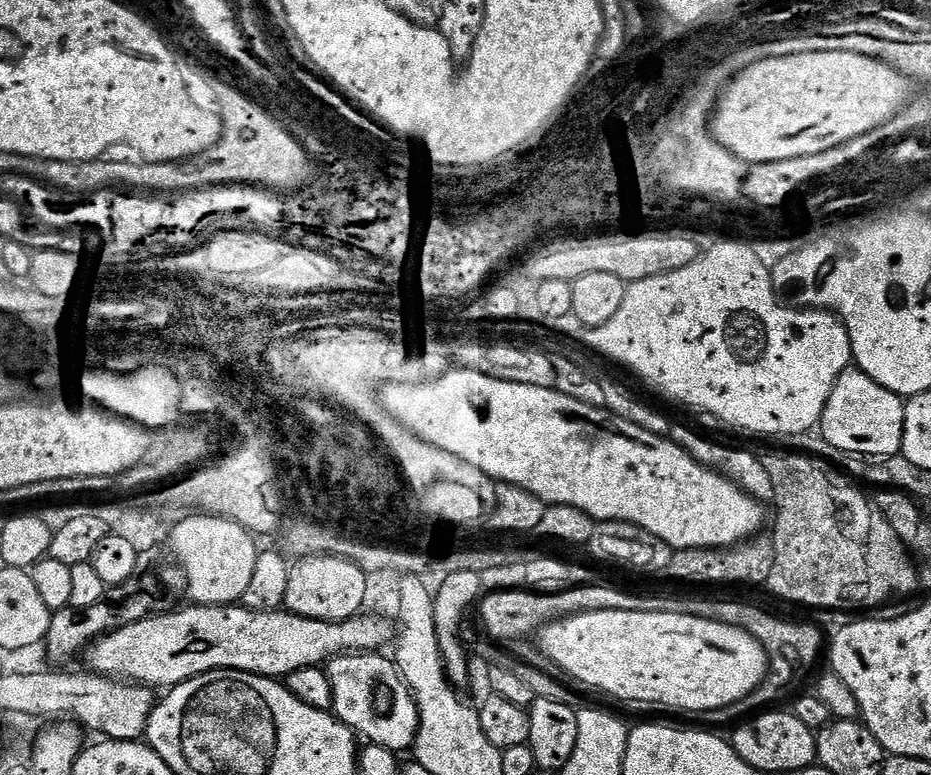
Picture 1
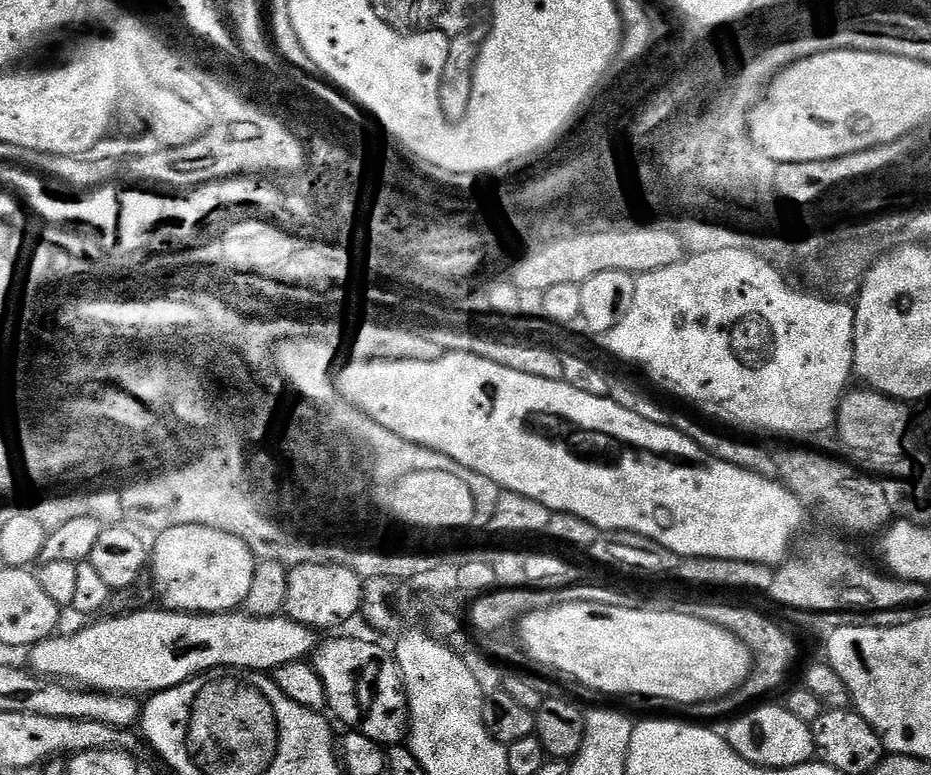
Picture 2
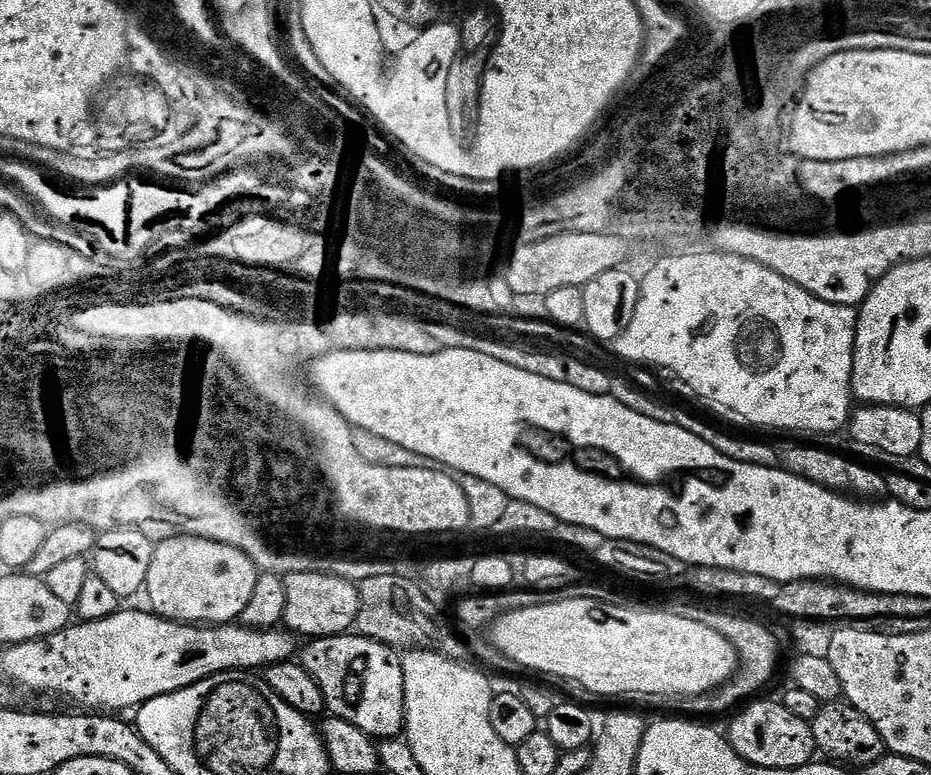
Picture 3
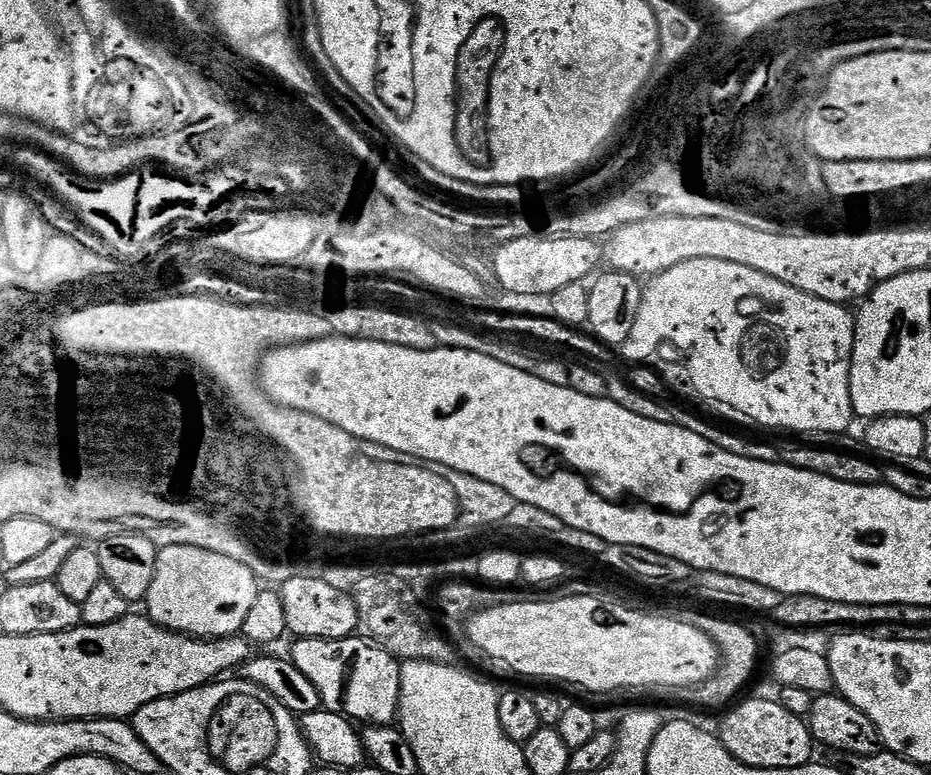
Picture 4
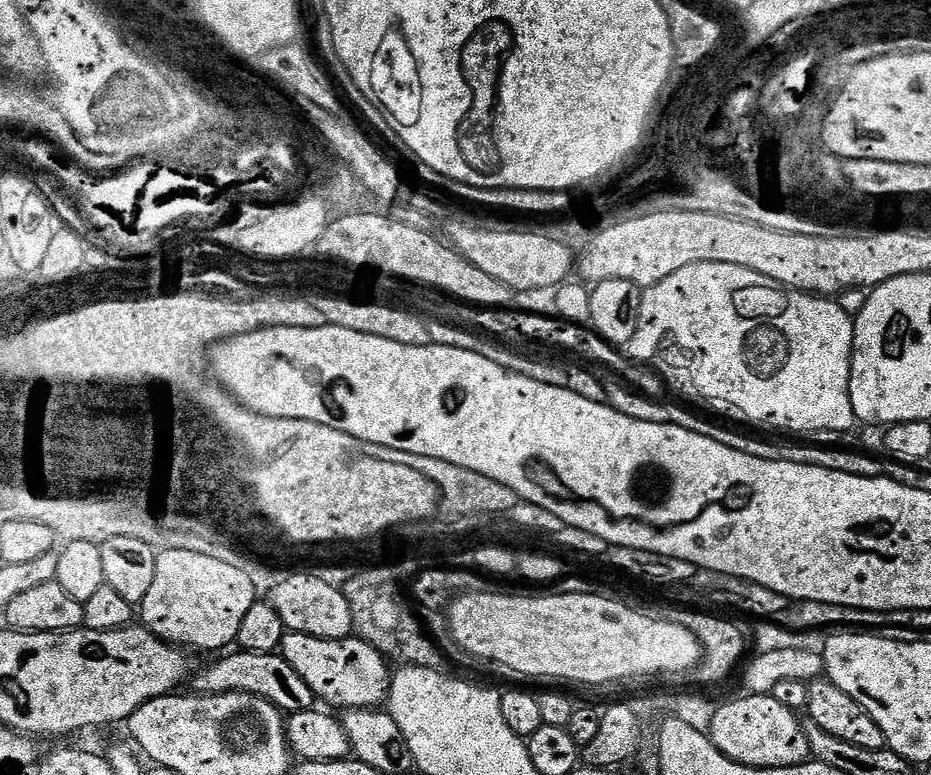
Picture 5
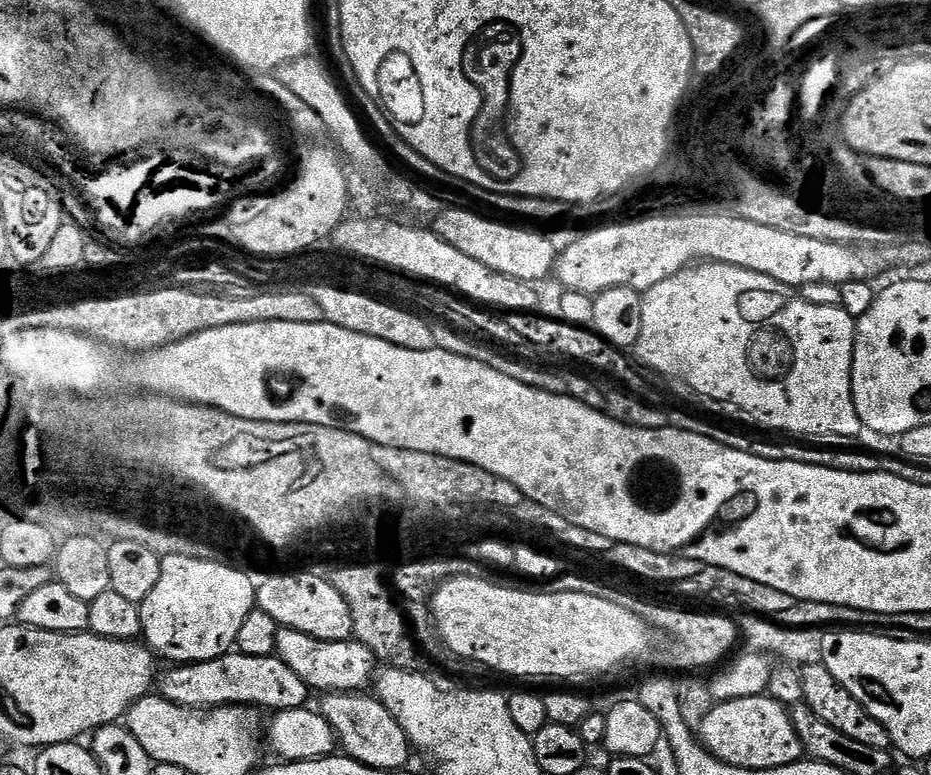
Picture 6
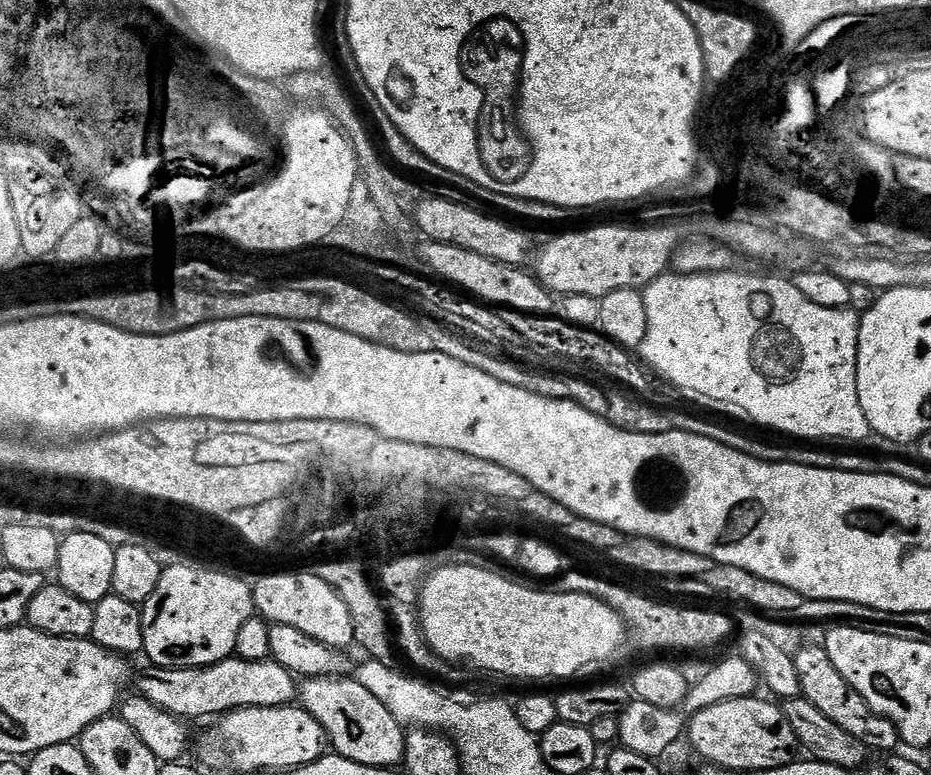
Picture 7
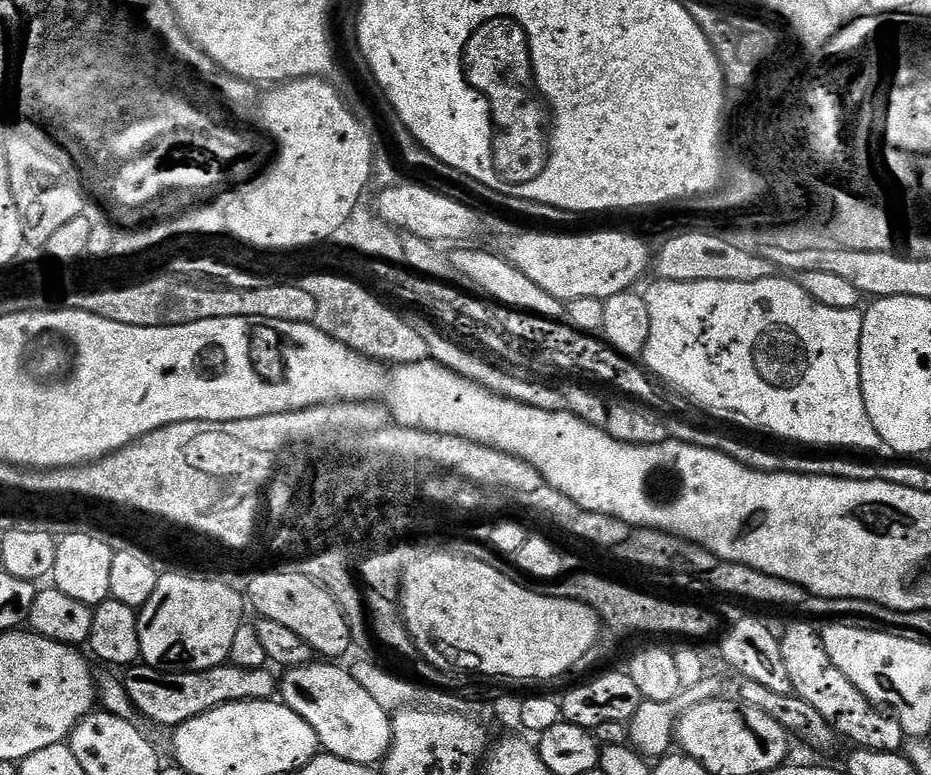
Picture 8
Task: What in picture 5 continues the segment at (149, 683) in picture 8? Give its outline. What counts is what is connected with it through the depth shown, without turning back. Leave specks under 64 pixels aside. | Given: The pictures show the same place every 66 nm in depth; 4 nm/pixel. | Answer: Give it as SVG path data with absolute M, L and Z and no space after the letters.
M239 650L233 652L233 656L221 655L219 657L221 660L217 664L202 669L196 677L193 675L191 691L205 696L223 692L254 694L258 698L266 698L266 702L270 702L285 714L311 712L317 707L316 695L310 690L310 686L306 686L306 682L302 682L302 678L298 678L294 666L290 666L290 662L286 662L283 656L271 652L266 654L254 654Z

